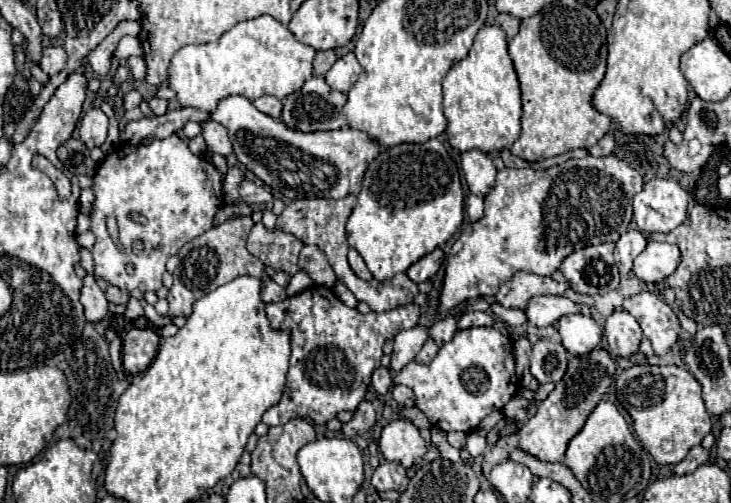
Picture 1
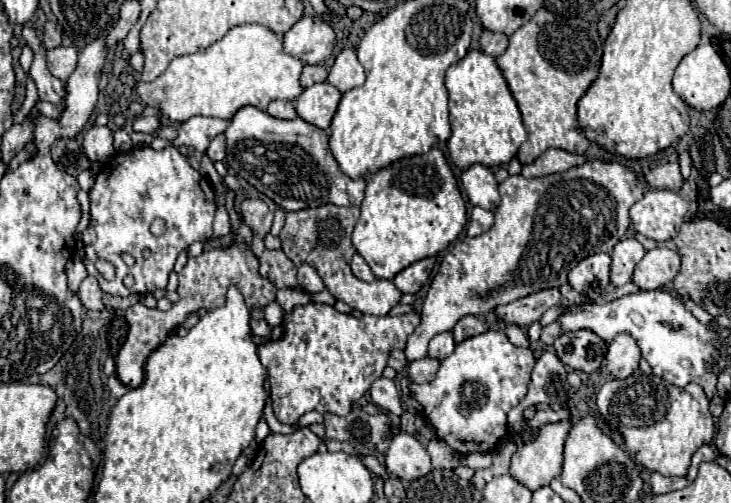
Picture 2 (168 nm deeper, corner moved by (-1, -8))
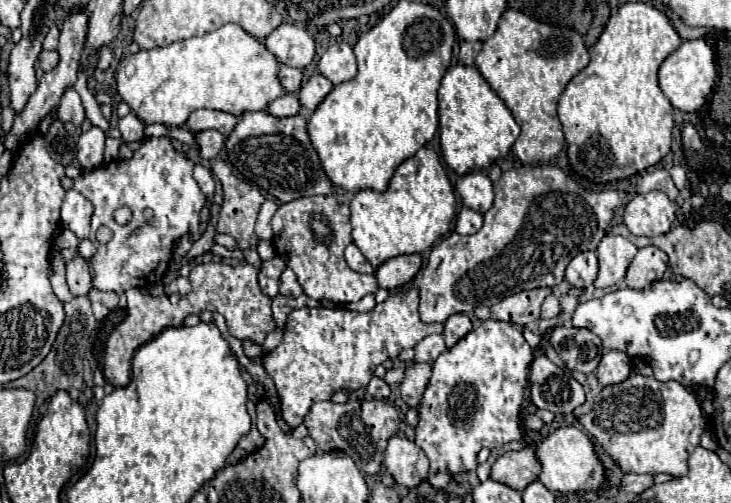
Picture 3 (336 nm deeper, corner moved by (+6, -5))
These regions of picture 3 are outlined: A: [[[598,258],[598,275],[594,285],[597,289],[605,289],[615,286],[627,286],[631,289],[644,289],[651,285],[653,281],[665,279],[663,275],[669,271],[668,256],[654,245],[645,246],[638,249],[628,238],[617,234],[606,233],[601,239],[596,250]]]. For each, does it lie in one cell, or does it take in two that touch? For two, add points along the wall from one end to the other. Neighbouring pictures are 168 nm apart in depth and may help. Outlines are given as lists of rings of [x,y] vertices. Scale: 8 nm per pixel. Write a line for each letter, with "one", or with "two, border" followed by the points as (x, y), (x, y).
A: two, border (638, 249), (626, 269), (623, 284)

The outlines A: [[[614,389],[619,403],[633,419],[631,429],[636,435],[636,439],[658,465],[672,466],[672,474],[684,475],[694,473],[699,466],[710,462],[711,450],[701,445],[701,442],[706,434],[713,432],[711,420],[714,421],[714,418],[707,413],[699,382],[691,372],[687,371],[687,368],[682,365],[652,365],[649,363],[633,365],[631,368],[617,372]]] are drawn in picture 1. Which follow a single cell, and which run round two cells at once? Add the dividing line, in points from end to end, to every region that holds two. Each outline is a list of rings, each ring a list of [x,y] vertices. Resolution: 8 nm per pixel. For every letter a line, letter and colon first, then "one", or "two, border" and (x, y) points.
A: two, border (700, 444), (695, 445), (672, 467)

